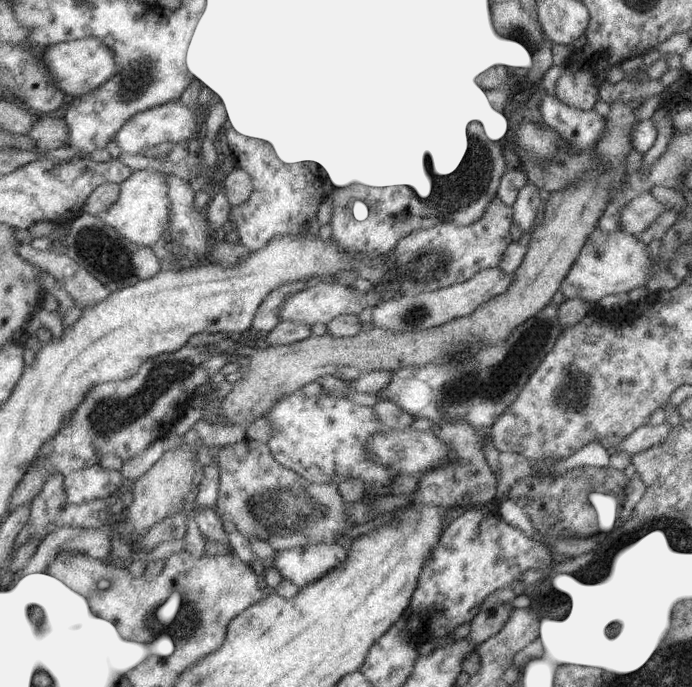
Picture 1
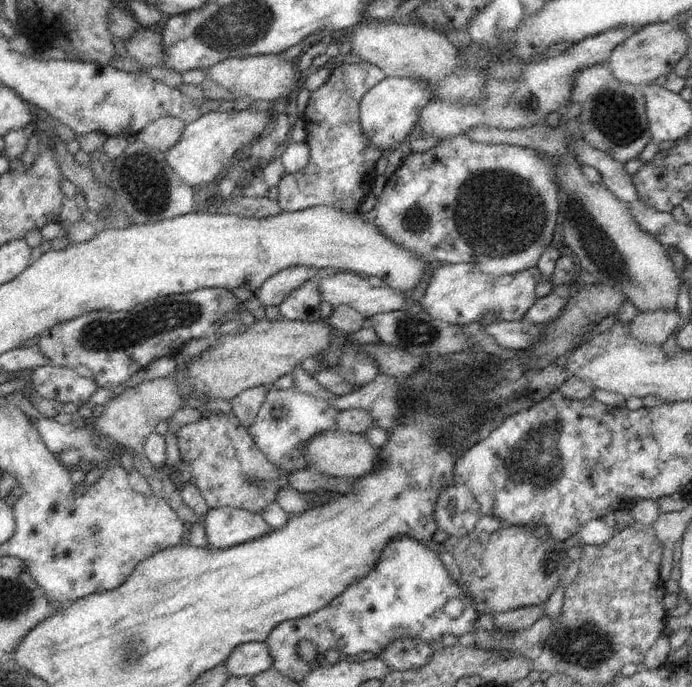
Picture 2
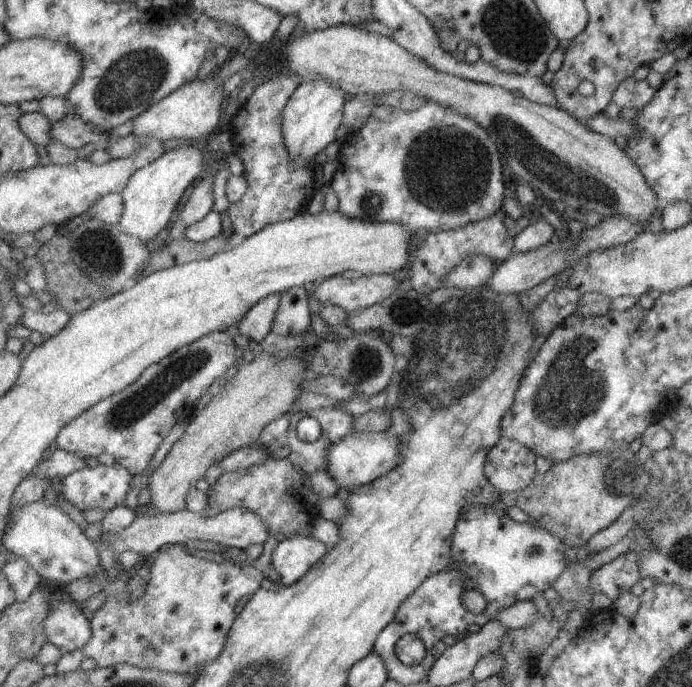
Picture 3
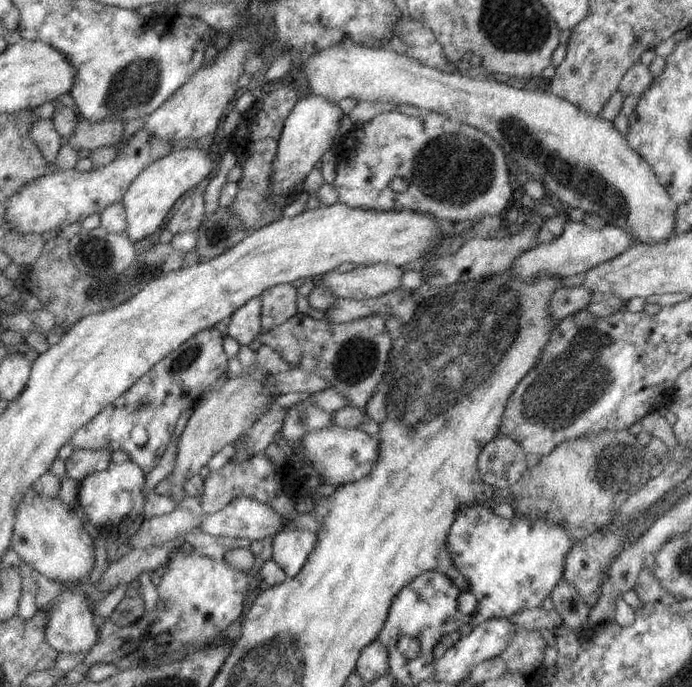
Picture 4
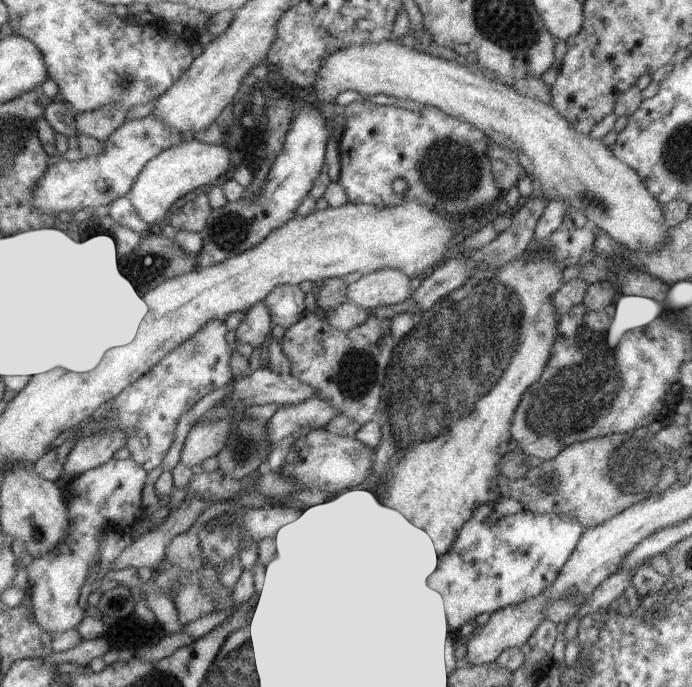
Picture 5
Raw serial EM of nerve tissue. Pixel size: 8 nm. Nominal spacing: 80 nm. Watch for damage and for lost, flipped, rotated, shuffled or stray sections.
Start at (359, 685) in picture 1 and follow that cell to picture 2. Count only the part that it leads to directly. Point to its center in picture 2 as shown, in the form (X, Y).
(250, 658)

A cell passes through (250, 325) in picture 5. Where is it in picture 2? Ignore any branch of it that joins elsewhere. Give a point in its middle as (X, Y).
(275, 289)

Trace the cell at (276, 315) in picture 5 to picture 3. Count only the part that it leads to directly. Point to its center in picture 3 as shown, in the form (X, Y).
(292, 316)

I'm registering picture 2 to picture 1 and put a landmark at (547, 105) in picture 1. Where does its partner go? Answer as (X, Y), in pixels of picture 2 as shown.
(622, 190)

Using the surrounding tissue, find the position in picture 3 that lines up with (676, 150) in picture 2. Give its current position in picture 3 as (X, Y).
(586, 44)

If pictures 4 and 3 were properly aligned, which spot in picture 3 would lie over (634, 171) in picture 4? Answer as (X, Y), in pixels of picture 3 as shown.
(627, 174)

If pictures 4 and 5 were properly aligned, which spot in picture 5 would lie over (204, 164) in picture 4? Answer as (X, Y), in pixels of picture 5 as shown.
(208, 162)

